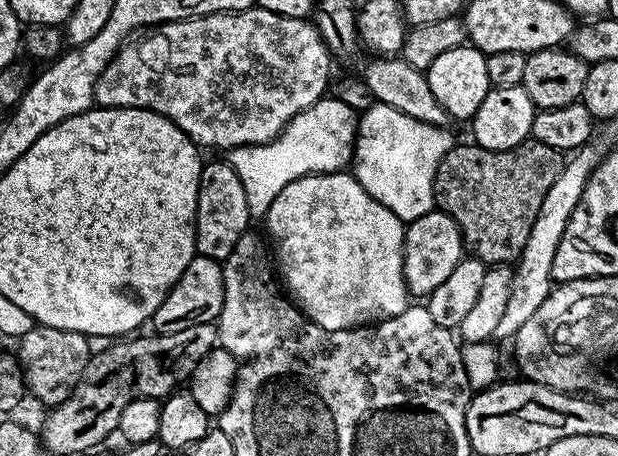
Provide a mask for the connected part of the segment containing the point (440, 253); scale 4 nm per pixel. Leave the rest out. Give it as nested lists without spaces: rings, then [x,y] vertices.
[[[431,211],[409,222],[405,226],[402,239],[402,270],[406,276],[406,287],[415,298],[429,298],[430,293],[438,287],[450,275],[456,271],[456,267],[464,256],[462,233],[458,230],[458,224],[447,213]]]

